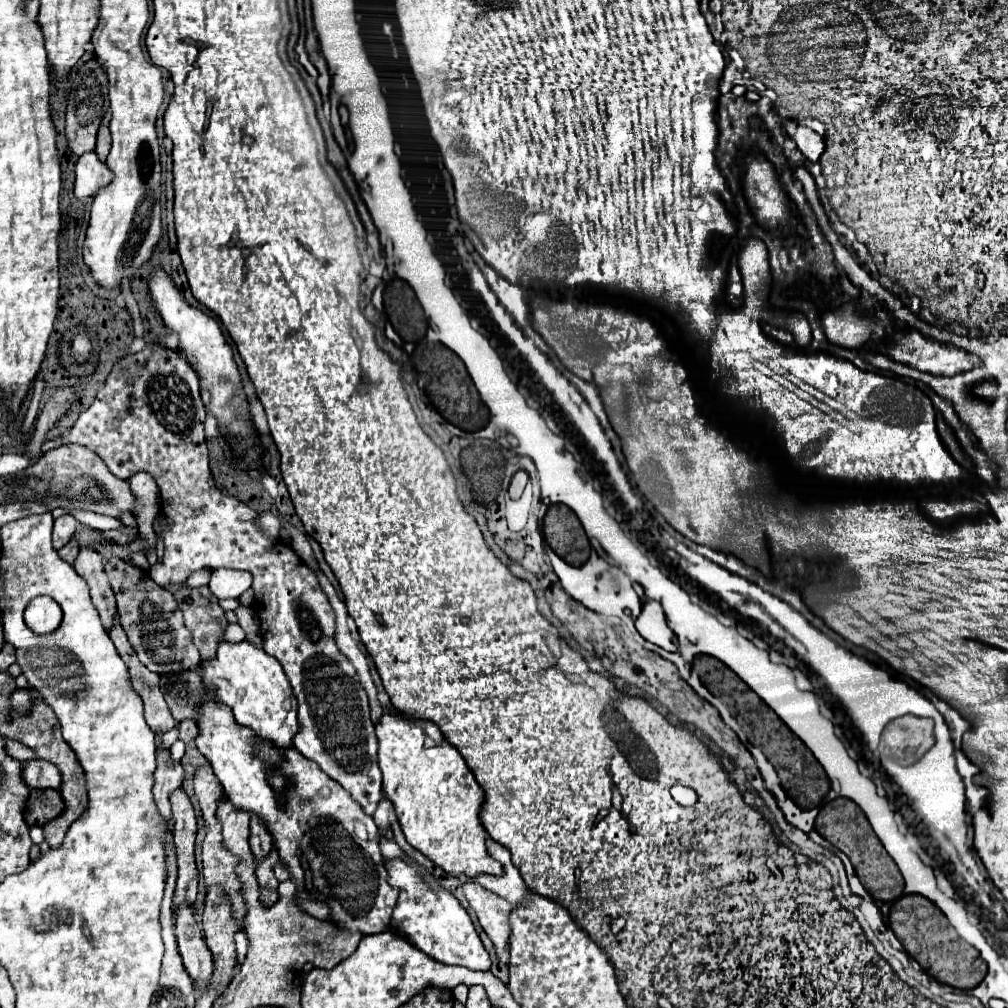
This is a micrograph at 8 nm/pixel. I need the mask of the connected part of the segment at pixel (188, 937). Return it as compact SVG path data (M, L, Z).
M186 904L176 910L176 938L184 968L194 980L194 990L206 994L214 974L214 958L202 938L202 928L194 918L192 908Z

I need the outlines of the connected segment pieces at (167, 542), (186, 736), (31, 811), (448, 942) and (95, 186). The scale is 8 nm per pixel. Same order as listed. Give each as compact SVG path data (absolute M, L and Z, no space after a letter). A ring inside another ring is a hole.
M150 346L142 352L128 354L120 362L114 364L108 374L104 388L98 392L94 404L80 414L76 424L62 436L50 438L44 442L42 452L56 448L60 444L82 444L96 452L108 470L118 478L130 478L132 474L144 470L148 472L160 490L160 506L162 516L156 520L154 530L164 538L164 556L162 562L156 562L148 568L148 576L158 586L182 584L194 570L208 568L242 568L254 576L256 582L256 602L254 610L260 618L260 636L262 648L266 654L274 656L288 676L292 684L294 698L298 700L298 732L292 738L292 744L306 758L312 758L330 778L334 778L350 796L364 808L366 814L374 814L380 800L380 768L376 760L378 740L374 734L374 724L370 720L368 696L358 682L354 666L348 658L338 650L334 642L334 612L322 590L318 586L316 574L300 562L292 548L280 548L280 538L262 536L252 524L256 510L244 506L238 498L222 494L214 486L212 472L208 468L208 448L204 438L204 418L206 410L198 390L198 376L188 366L182 354L162 348ZM162 414L162 422L156 418Z
M184 720L180 722L180 740L184 742L192 742L198 734L198 724L194 720Z
M32 790L24 818L28 826L44 826L64 812L64 800L58 790Z
M386 860L388 866L388 882L396 888L400 888L398 904L392 914L392 928L400 934L404 934L418 950L432 956L434 960L442 964L456 964L470 970L490 970L490 954L486 952L470 914L460 906L460 902L444 888L430 890L420 872L412 866L404 864L402 860Z
M96 152L82 154L76 162L76 184L74 184L74 194L80 200L86 200L102 186L108 184L108 178L112 178L112 170L108 170L106 162L100 162Z

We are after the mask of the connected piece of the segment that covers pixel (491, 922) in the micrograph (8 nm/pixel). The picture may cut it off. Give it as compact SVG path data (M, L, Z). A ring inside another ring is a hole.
M470 880L462 884L462 890L464 890L468 904L476 912L482 930L494 942L496 952L502 958L508 948L508 936L510 936L508 916L510 916L512 904L506 902L504 898L500 898L498 894L482 888L480 884L470 882Z

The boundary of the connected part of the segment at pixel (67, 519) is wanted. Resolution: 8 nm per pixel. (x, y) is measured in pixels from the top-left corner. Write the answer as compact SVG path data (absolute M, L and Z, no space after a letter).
M64 514L64 516L60 516L60 518L54 520L52 540L54 540L56 550L62 548L62 546L72 538L72 534L74 534L74 530L76 530L76 524L78 524L78 522L76 522L76 518L74 518L72 514Z

